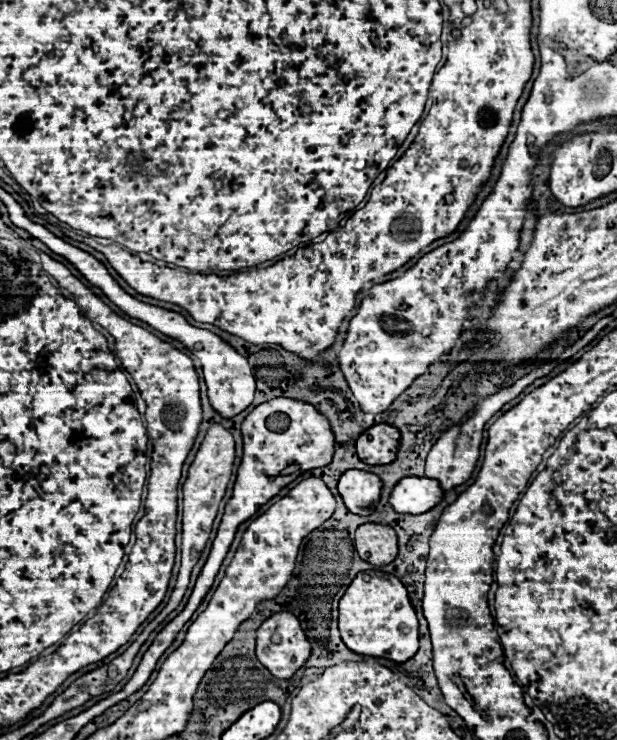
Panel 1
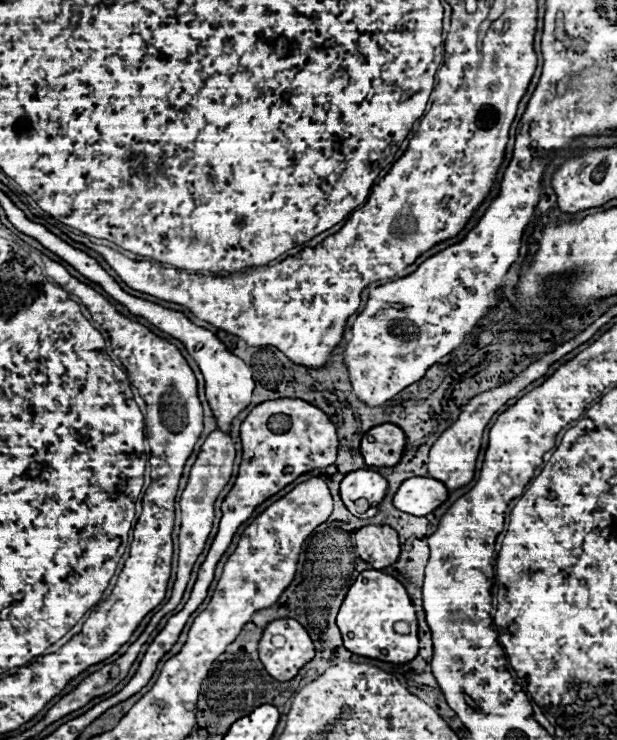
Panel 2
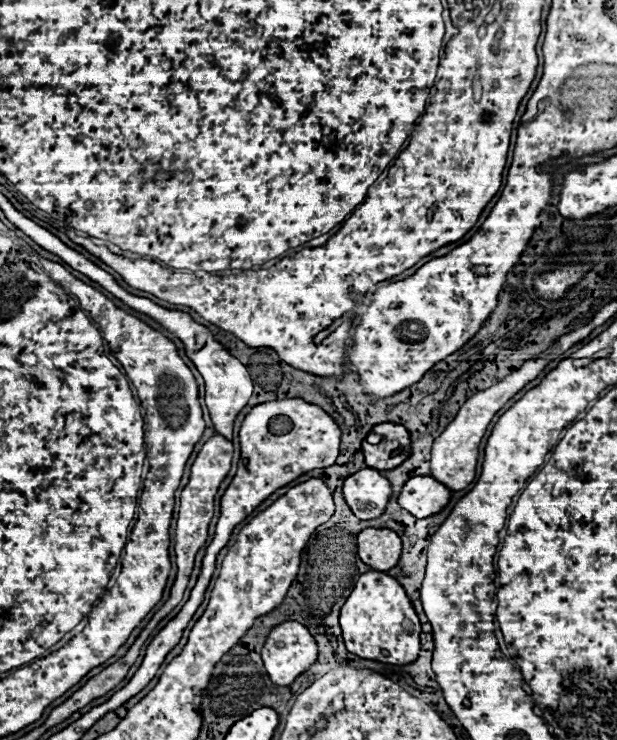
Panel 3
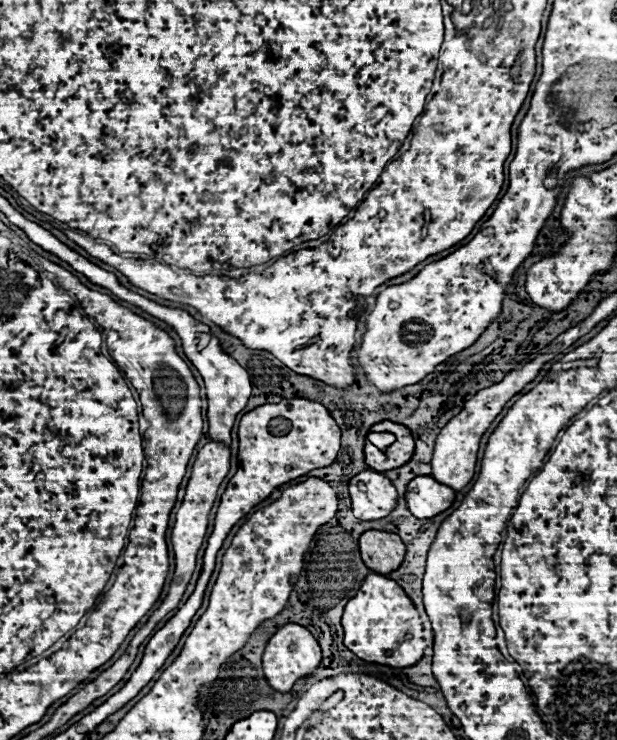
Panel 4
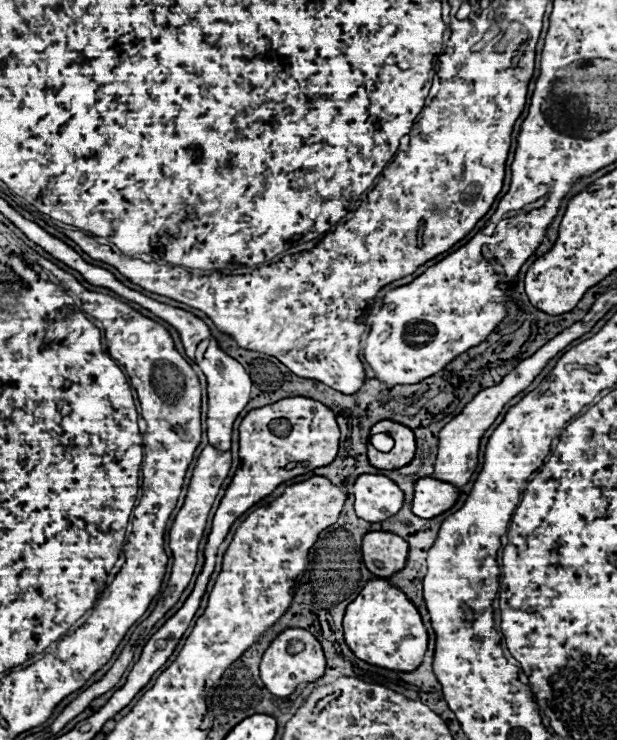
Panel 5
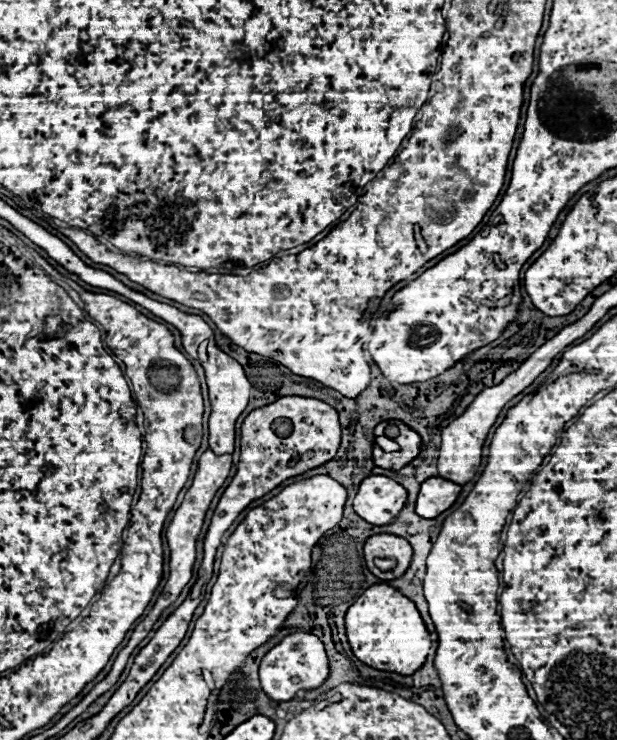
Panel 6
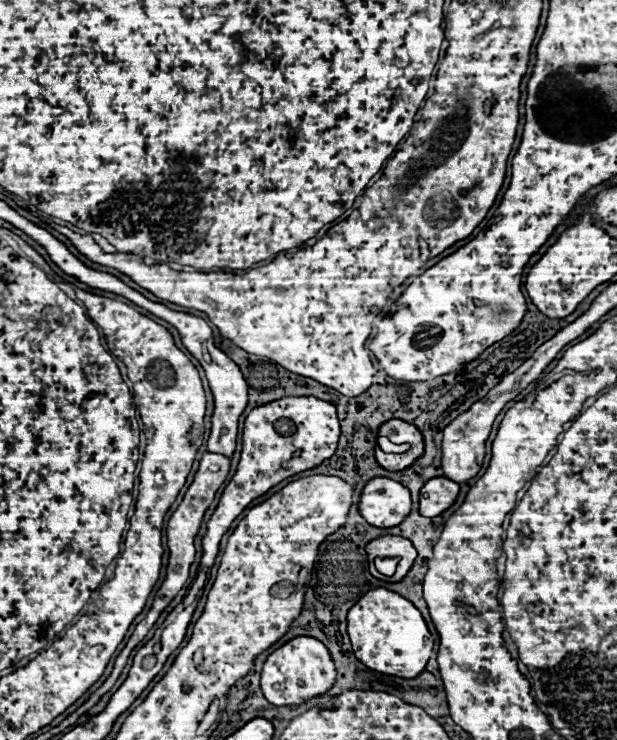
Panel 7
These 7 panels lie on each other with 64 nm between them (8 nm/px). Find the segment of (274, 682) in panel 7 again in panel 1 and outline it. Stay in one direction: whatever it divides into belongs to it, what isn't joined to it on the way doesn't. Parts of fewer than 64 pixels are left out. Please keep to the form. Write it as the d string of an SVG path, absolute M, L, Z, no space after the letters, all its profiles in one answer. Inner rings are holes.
M280 612L270 616L260 628L258 628L258 636L256 636L256 656L258 660L270 670L270 674L274 674L276 678L288 680L294 676L294 672L298 668L302 668L302 664L310 658L310 642L304 634L304 630L300 628L300 622L294 614L290 612ZM274 636L280 636L280 642L274 644Z

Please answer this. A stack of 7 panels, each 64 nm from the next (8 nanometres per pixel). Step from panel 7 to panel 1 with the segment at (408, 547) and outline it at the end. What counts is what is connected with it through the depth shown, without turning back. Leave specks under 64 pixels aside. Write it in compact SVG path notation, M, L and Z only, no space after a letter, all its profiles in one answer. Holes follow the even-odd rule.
M362 524L356 530L354 546L360 558L374 566L390 564L398 552L396 532L384 524Z

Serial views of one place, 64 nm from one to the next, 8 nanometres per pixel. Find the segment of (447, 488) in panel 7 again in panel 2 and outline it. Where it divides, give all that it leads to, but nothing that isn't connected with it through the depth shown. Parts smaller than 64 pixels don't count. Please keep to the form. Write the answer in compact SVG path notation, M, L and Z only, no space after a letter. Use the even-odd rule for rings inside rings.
M414 476L402 482L394 496L394 506L412 516L426 516L442 506L448 490L442 482L428 476Z

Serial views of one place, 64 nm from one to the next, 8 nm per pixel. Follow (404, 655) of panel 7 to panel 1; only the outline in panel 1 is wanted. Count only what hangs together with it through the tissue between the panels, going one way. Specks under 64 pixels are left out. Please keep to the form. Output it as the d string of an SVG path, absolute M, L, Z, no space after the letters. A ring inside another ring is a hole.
M360 572L340 600L338 628L344 644L358 654L406 662L418 652L418 616L404 584L386 572Z

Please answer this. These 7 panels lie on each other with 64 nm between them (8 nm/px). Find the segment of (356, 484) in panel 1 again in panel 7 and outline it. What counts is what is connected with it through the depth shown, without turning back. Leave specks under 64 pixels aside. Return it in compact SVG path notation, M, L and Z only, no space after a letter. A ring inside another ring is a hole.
M390 478L370 480L360 496L360 514L376 528L394 528L412 510L410 490Z

